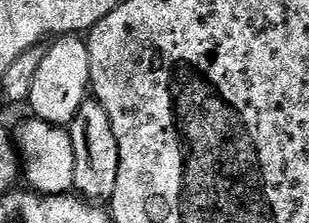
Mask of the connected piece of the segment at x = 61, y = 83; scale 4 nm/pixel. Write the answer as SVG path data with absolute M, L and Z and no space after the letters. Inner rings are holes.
M79 35L62 36L47 45L48 53L34 74L34 86L26 101L32 107L31 115L37 120L45 120L61 126L71 125L74 114L90 96L90 54L88 45Z

